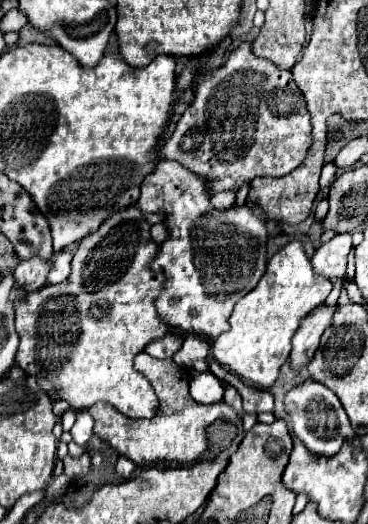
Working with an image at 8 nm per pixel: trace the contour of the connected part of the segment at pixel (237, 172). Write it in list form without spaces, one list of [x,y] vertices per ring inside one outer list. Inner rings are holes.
[[[242,43],[230,53],[224,65],[214,69],[206,65],[198,71],[194,81],[194,101],[176,123],[172,137],[166,141],[162,159],[178,161],[190,171],[206,175],[212,195],[238,191],[242,183],[252,181],[254,177],[282,177],[296,169],[310,149],[310,113],[304,103],[302,91],[294,85],[290,71],[282,71],[276,65],[254,57],[250,43]]]

